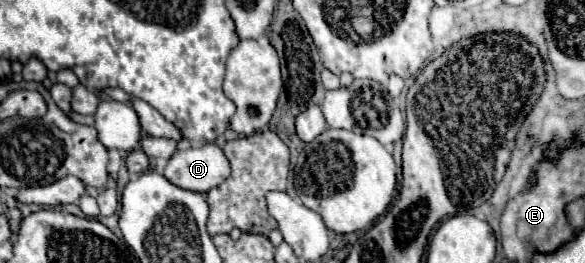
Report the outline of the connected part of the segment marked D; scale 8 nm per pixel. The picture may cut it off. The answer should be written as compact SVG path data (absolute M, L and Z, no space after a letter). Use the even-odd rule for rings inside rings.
M217 144L175 150L167 162L165 178L179 188L205 194L229 178L229 160Z

